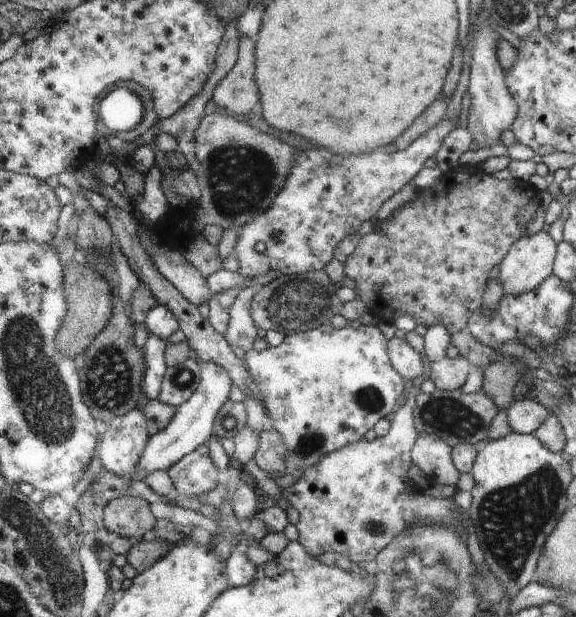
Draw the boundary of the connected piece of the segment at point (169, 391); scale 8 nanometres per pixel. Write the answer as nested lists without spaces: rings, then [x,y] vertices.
[[[192,358],[186,359],[180,365],[167,367],[157,398],[179,408],[197,390],[200,378],[200,361]]]

